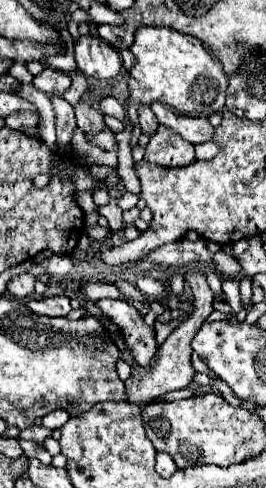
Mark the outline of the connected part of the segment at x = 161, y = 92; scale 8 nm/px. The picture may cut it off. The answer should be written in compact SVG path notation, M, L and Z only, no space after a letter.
M141 27L135 33L135 41L131 45L137 63L129 71L128 87L131 91L127 104L127 116L133 127L131 145L138 145L142 134L138 121L139 105L151 105L155 101L177 109L181 115L211 115L225 107L225 91L227 91L227 75L223 71L221 61L217 61L215 53L205 47L199 39L173 31L169 27Z

